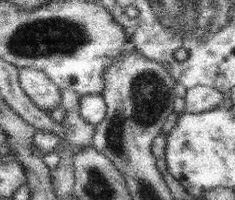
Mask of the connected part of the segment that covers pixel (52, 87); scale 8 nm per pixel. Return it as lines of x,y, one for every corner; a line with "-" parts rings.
18,67
23,90
31,100
44,111
53,111
63,107
61,87
55,84
45,72
33,67

